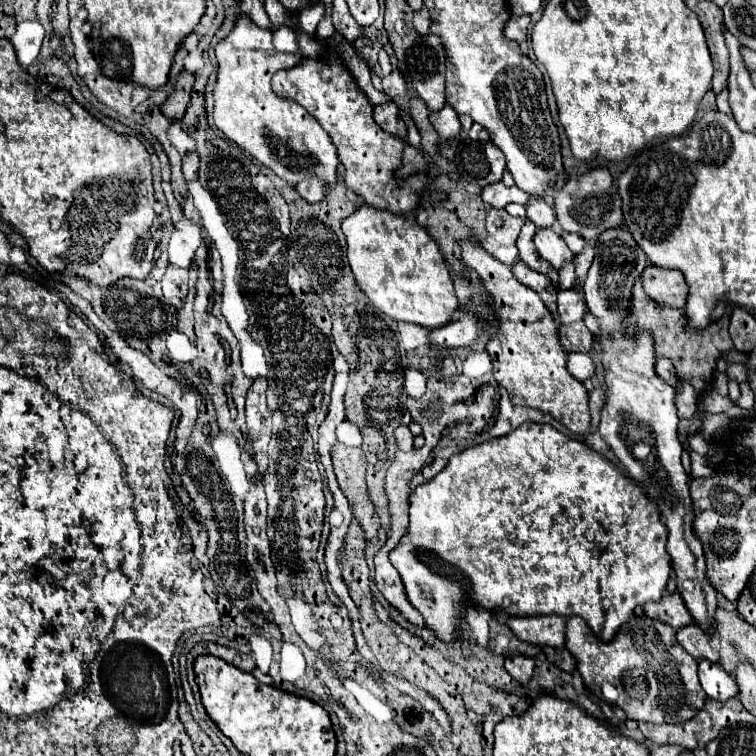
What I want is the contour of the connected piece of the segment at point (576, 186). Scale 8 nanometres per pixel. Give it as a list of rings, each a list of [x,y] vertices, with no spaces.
[[[594,168],[594,172],[588,172],[578,178],[570,178],[562,188],[558,188],[554,192],[554,208],[562,230],[576,232],[584,240],[594,240],[606,228],[620,226],[622,224],[620,196],[610,186],[612,186],[610,172],[606,168]]]

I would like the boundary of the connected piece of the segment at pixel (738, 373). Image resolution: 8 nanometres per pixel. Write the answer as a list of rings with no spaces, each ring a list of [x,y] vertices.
[[[730,364],[726,374],[728,374],[728,378],[732,378],[736,382],[746,382],[746,378],[748,378],[748,370],[744,364]]]

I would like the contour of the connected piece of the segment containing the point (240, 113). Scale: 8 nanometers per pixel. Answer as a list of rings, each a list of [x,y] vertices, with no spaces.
[[[242,18],[236,22],[234,30],[230,32],[228,38],[224,38],[216,46],[216,60],[218,60],[218,82],[214,88],[214,124],[216,128],[234,144],[238,144],[244,152],[248,152],[252,158],[256,158],[260,164],[268,166],[276,176],[280,176],[284,182],[290,186],[296,186],[302,182],[308,172],[318,176],[326,186],[336,182],[336,172],[338,172],[338,154],[336,148],[330,140],[330,136],[322,130],[322,126],[304,110],[298,108],[296,104],[290,104],[288,100],[278,100],[270,88],[272,76],[282,70],[298,64],[300,54],[282,54],[276,52],[272,46],[272,30],[262,30],[250,20]]]

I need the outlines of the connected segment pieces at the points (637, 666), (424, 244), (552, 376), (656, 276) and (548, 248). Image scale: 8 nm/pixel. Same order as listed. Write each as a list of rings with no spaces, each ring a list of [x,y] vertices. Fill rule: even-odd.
[[[632,616],[612,642],[602,642],[582,618],[568,618],[566,648],[576,658],[586,688],[596,698],[602,698],[602,682],[610,682],[618,690],[616,706],[622,708],[630,720],[682,724],[696,716],[706,700],[706,694],[698,684],[698,662],[678,644],[676,630],[660,620]]]
[[[364,204],[342,222],[342,232],[348,242],[348,260],[356,284],[380,312],[384,312],[392,320],[420,324],[428,330],[444,328],[450,322],[454,312],[460,308],[458,298],[454,294],[454,284],[450,280],[446,262],[436,242],[428,236],[428,232],[420,224],[416,224],[416,220],[406,216],[396,216],[386,210],[376,210]]]
[[[464,242],[462,258],[472,270],[478,272],[484,282],[484,292],[488,292],[492,296],[492,302],[498,306],[500,326],[486,344],[486,352],[492,356],[492,374],[496,382],[508,390],[512,404],[552,414],[574,434],[586,436],[590,432],[592,420],[588,408],[590,396],[584,384],[574,380],[566,370],[568,352],[560,344],[558,324],[552,318],[550,310],[542,304],[540,296],[532,288],[526,288],[514,280],[510,266],[490,256],[482,246]]]
[[[648,266],[642,272],[642,288],[660,306],[670,306],[682,310],[686,304],[688,288],[682,272],[678,270],[662,270],[656,266]]]
[[[538,228],[536,236],[534,236],[534,244],[538,248],[540,258],[544,258],[554,270],[560,270],[566,262],[570,262],[574,258],[574,254],[570,252],[570,248],[566,248],[564,240],[560,238],[560,234],[556,230]]]

